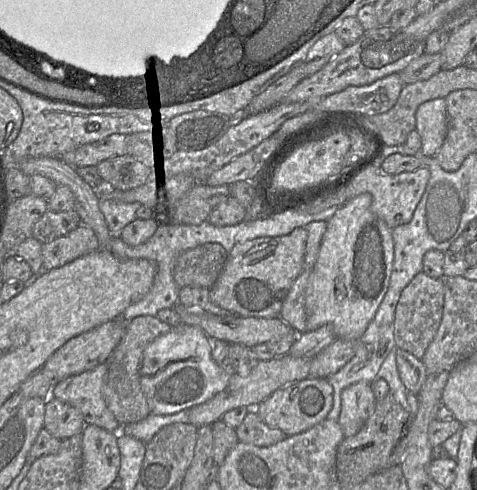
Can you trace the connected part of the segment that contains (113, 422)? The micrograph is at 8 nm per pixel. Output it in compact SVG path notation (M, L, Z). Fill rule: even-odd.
M100 364L91 370L55 382L52 395L77 408L86 424L119 432L122 425L107 407L103 394L107 374L107 364Z

